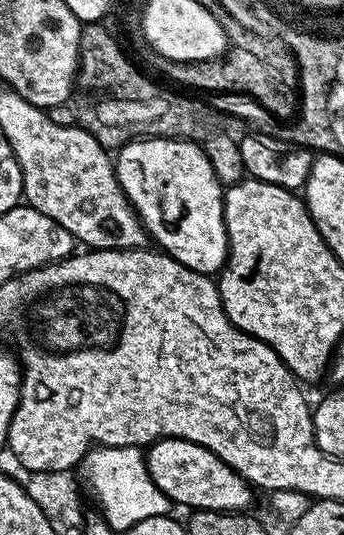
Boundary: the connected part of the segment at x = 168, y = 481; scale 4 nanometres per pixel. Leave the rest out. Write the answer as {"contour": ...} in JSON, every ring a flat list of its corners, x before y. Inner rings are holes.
{"contour":[[158,438,147,447,148,471,154,484,168,497,169,503,192,510,244,512,252,502,253,487,230,464,204,446,181,438]]}

